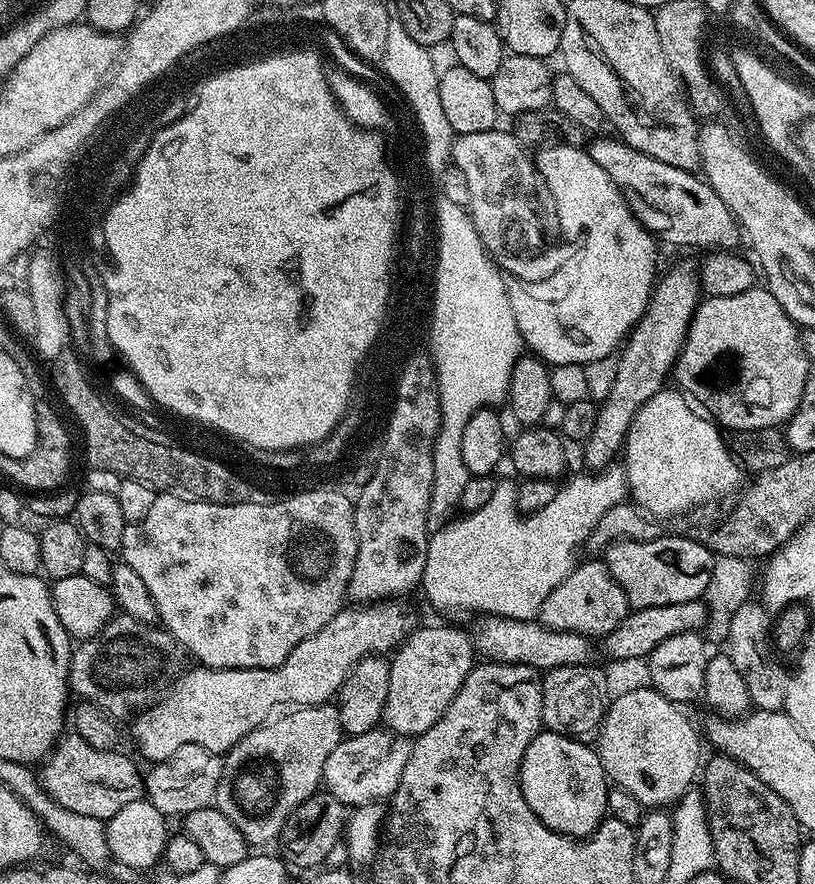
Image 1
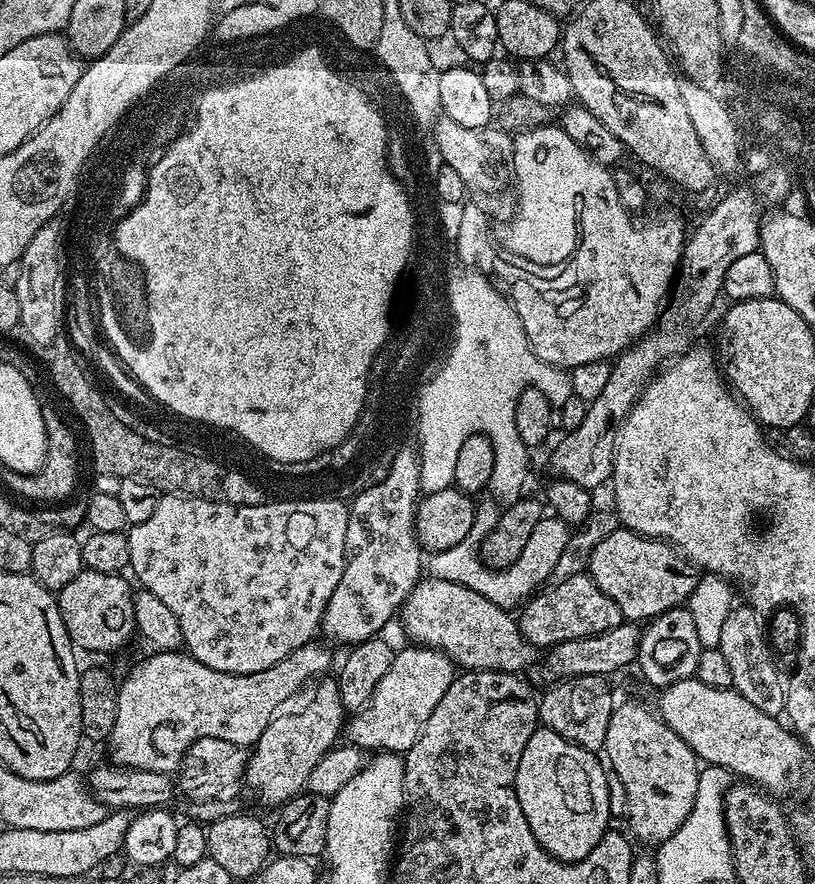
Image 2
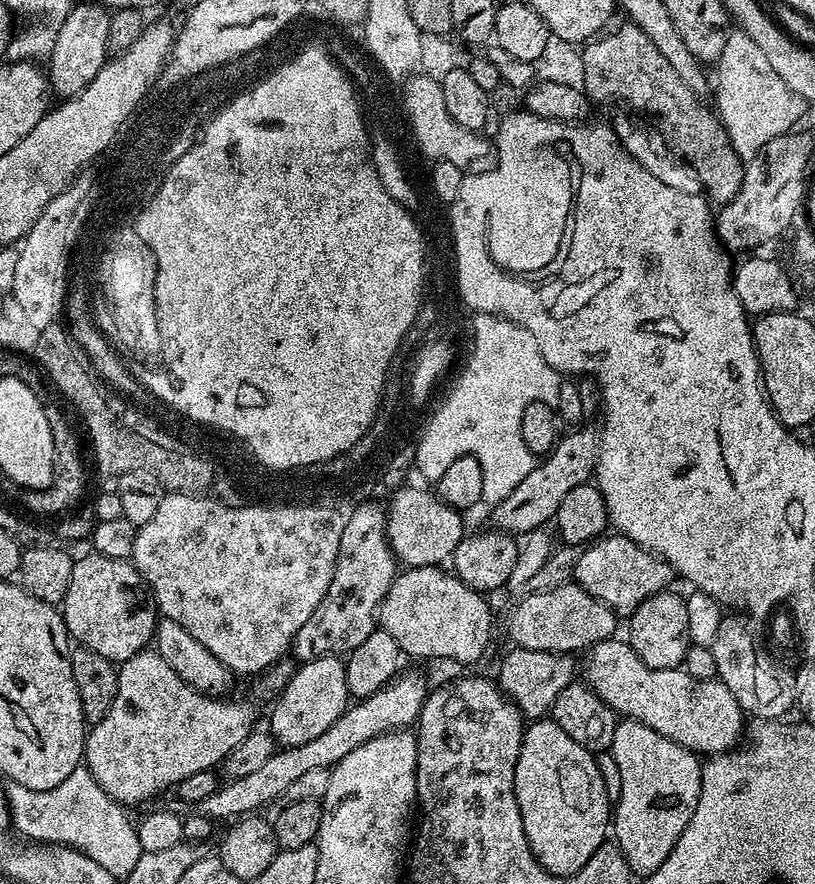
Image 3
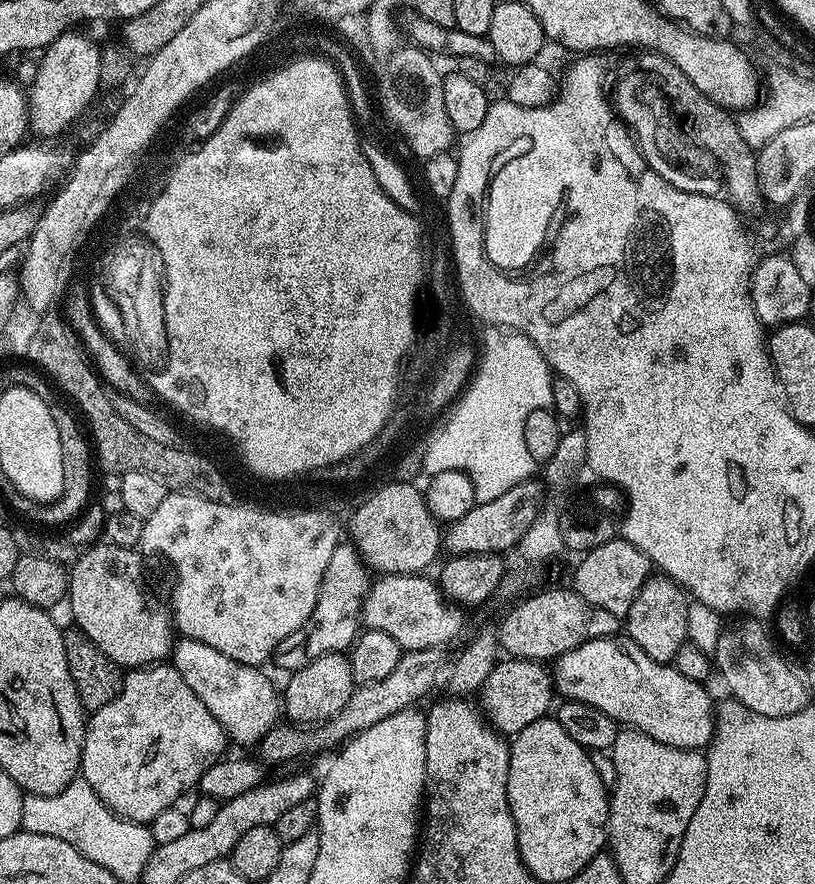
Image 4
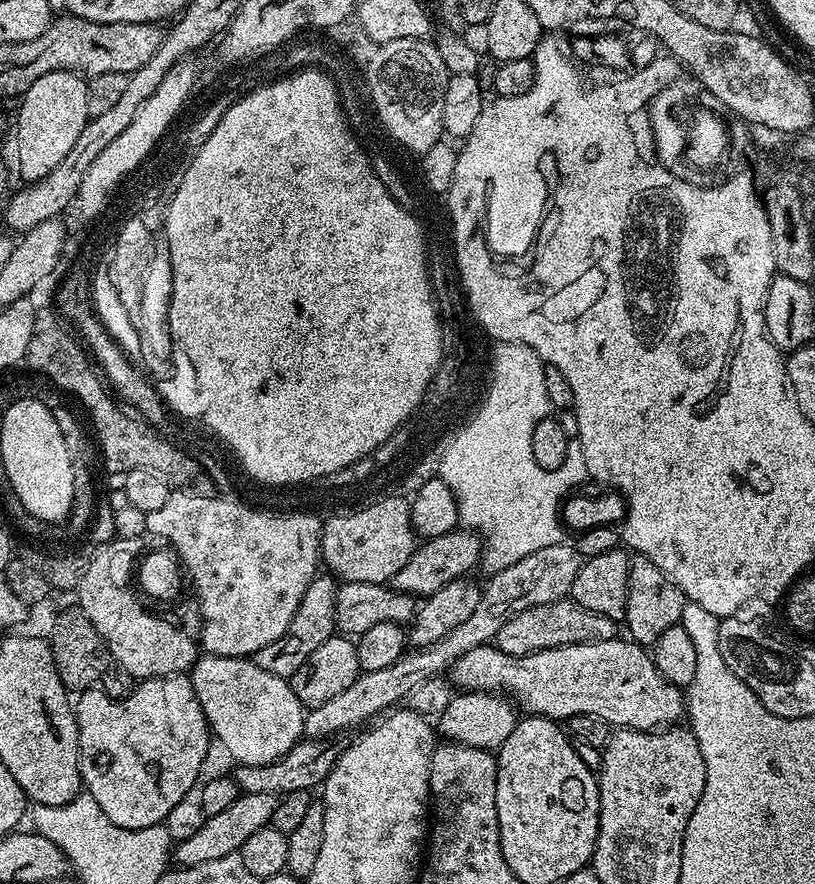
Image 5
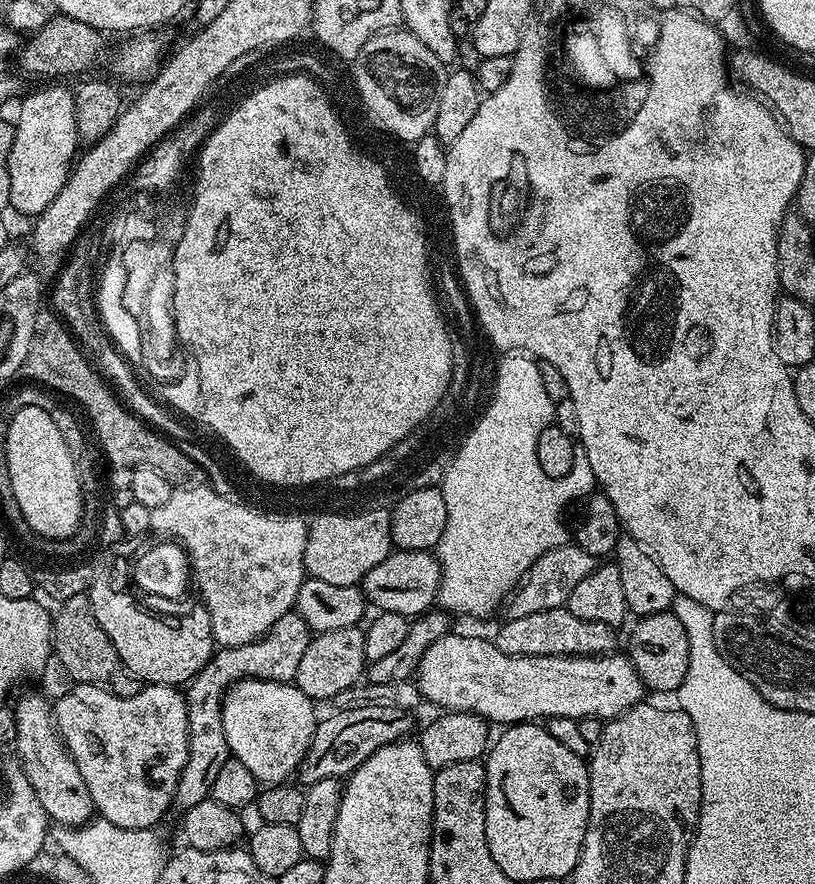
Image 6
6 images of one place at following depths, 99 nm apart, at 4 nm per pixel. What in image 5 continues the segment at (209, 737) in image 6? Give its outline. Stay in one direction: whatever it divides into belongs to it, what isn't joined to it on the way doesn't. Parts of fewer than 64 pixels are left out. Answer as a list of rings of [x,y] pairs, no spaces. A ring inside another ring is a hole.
[[[328,574],[317,575],[316,579],[310,582],[300,603],[300,609],[294,614],[286,634],[282,634],[282,638],[270,642],[270,646],[262,646],[262,650],[256,652],[254,659],[258,666],[262,666],[262,670],[275,676],[290,678],[298,670],[298,666],[302,666],[302,662],[306,662],[306,658],[310,658],[310,654],[314,654],[314,650],[322,646],[322,642],[333,636],[337,631],[335,607],[337,587],[337,581]]]

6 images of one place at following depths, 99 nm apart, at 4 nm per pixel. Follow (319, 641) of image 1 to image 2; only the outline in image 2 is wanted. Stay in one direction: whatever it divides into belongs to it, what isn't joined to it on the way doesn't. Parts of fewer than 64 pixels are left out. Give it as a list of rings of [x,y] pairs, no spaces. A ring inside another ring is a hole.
[[[319,642],[298,646],[298,650],[286,654],[286,658],[270,666],[270,670],[262,670],[258,674],[246,674],[245,676],[210,670],[210,666],[198,662],[193,656],[180,650],[156,650],[151,654],[153,656],[146,657],[141,664],[134,665],[124,681],[122,679],[119,681],[116,694],[118,718],[114,722],[114,730],[110,737],[111,759],[125,768],[169,774],[179,769],[184,753],[196,739],[218,738],[245,746],[256,744],[258,738],[262,738],[262,730],[266,730],[272,717],[285,707],[283,704],[307,680],[315,681],[323,677],[327,673],[324,671],[332,664],[331,654]]]

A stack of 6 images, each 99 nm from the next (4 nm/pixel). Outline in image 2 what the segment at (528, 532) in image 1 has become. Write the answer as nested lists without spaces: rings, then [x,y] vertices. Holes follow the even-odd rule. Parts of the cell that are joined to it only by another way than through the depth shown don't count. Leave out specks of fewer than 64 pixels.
[[[491,499],[488,500],[479,501],[474,526],[468,537],[458,542],[456,546],[450,546],[448,550],[432,552],[429,560],[427,557],[426,568],[431,575],[442,578],[446,582],[458,582],[458,586],[466,586],[474,590],[474,594],[482,594],[482,598],[490,598],[490,602],[494,602],[498,607],[512,610],[515,609],[515,604],[523,605],[537,589],[551,581],[554,566],[566,547],[570,526],[555,518],[540,520],[538,526],[534,526],[534,534],[530,534],[530,542],[526,542],[526,547],[522,549],[522,554],[518,554],[516,562],[509,568],[490,568],[480,559],[480,543],[484,541],[489,530],[495,528],[498,508]]]

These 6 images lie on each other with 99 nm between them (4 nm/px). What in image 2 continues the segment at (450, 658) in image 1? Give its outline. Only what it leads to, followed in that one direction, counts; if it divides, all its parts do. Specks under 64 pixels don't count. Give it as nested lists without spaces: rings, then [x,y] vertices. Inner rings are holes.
[[[407,646],[393,655],[390,670],[374,686],[370,702],[355,713],[346,724],[346,740],[349,745],[361,750],[376,748],[380,752],[403,754],[418,742],[426,718],[434,714],[434,706],[442,702],[442,694],[450,690],[452,681],[457,675],[457,665],[438,648]]]

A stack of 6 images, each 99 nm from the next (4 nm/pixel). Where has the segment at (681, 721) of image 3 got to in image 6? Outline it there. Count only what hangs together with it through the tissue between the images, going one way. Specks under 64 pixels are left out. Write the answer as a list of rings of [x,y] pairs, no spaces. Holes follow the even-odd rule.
[[[455,634],[438,638],[438,642],[434,642],[434,646],[430,646],[430,650],[426,650],[426,654],[422,654],[420,665],[416,667],[414,681],[420,689],[421,697],[427,702],[429,700],[430,703],[437,704],[440,710],[472,712],[493,725],[500,724],[499,726],[540,722],[553,716],[570,718],[571,720],[580,720],[583,716],[599,716],[601,720],[607,722],[612,717],[621,716],[626,710],[630,710],[636,704],[641,703],[645,699],[644,695],[646,695],[646,689],[638,670],[634,670],[634,666],[628,660],[627,655],[624,654],[609,654],[607,656],[507,656],[502,654],[502,650],[498,650],[498,646],[491,639],[483,640],[480,636],[455,636]]]

